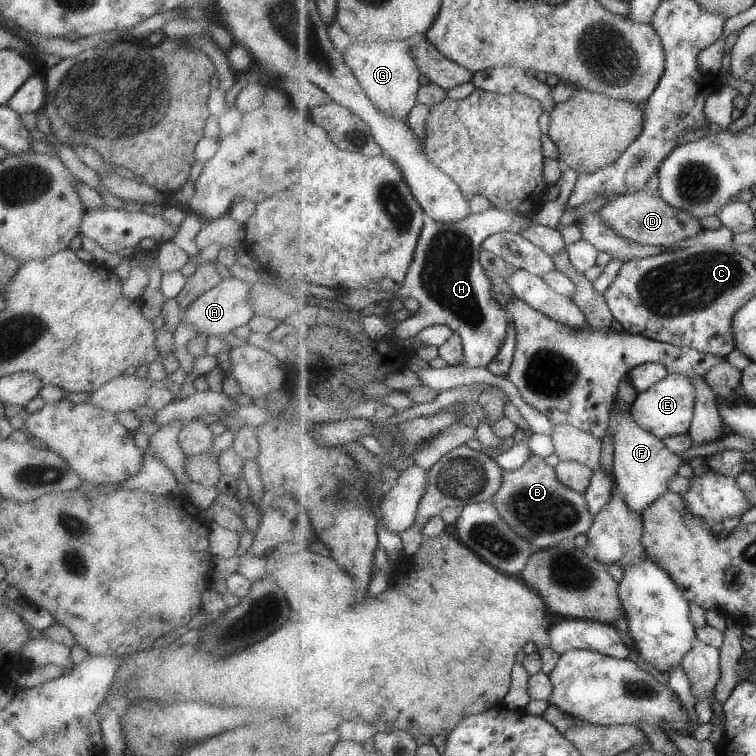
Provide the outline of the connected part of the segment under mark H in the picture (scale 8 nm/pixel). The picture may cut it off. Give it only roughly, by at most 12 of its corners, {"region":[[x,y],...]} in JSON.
{"region":[[492,206],[427,221],[398,294],[420,303],[395,337],[445,325],[461,367],[499,354],[506,317],[485,239],[533,217]]}

